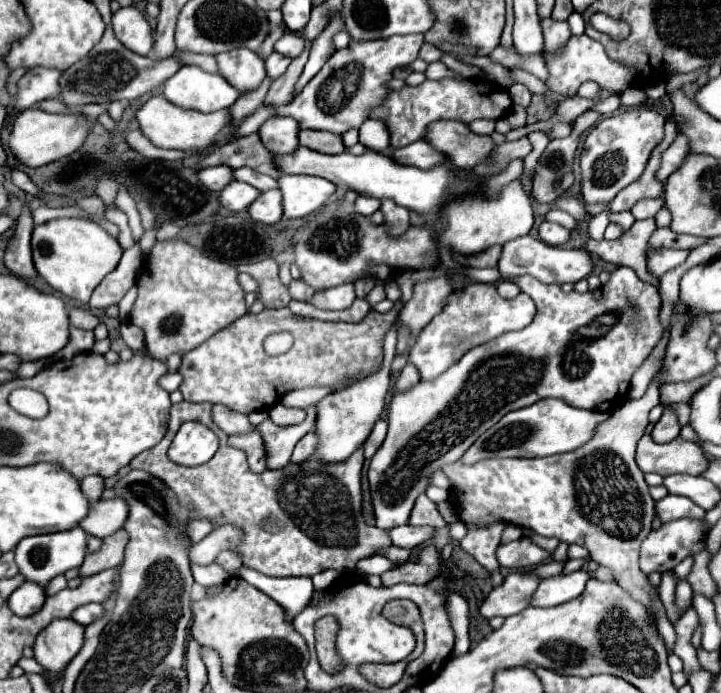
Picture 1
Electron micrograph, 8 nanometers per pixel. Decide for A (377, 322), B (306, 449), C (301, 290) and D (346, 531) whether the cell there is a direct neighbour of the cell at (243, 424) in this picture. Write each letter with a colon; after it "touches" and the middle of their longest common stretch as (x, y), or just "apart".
A: touches (230, 409)
B: apart
C: apart
D: touches (217, 424)

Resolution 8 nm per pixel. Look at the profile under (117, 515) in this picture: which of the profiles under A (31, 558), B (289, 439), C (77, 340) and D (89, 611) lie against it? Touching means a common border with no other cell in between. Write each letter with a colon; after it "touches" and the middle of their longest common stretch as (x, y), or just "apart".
A: touches (84, 529)
B: apart
C: apart
D: apart

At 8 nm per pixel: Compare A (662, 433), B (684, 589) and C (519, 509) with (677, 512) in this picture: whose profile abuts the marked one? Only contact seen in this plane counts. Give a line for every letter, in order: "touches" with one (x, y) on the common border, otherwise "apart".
A: apart
B: apart
C: touches (654, 509)

